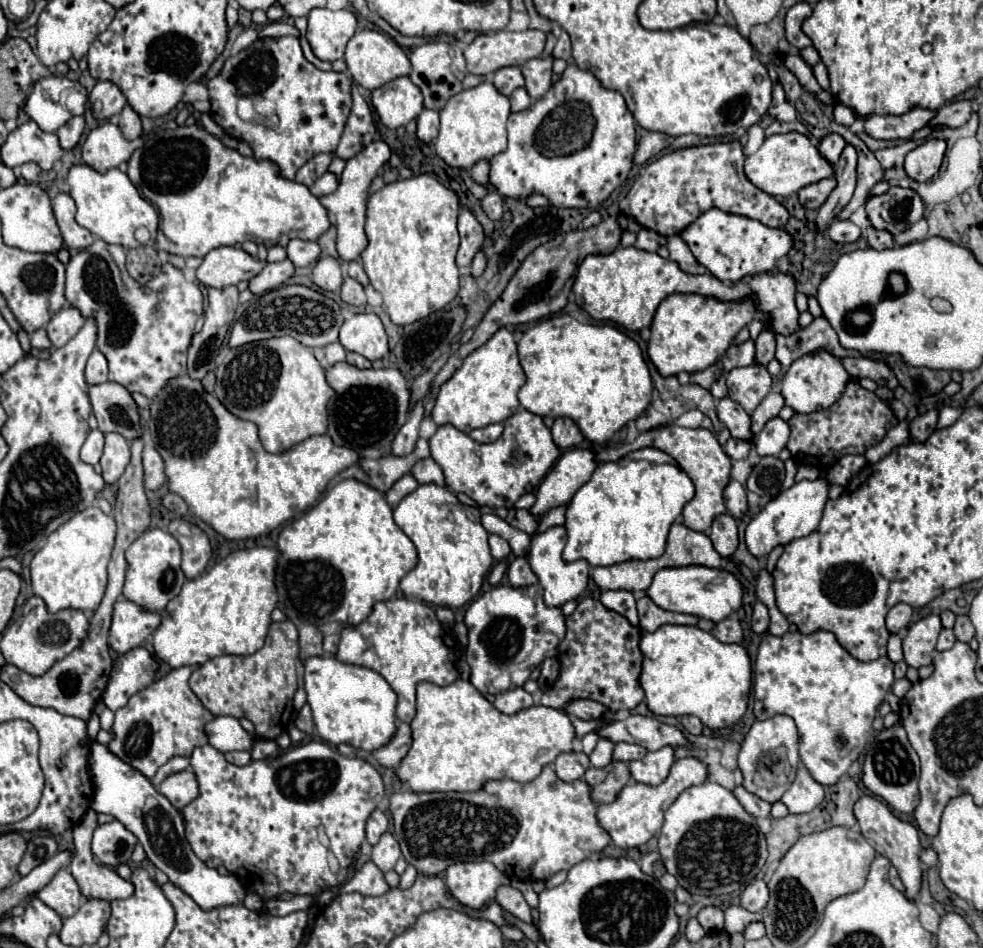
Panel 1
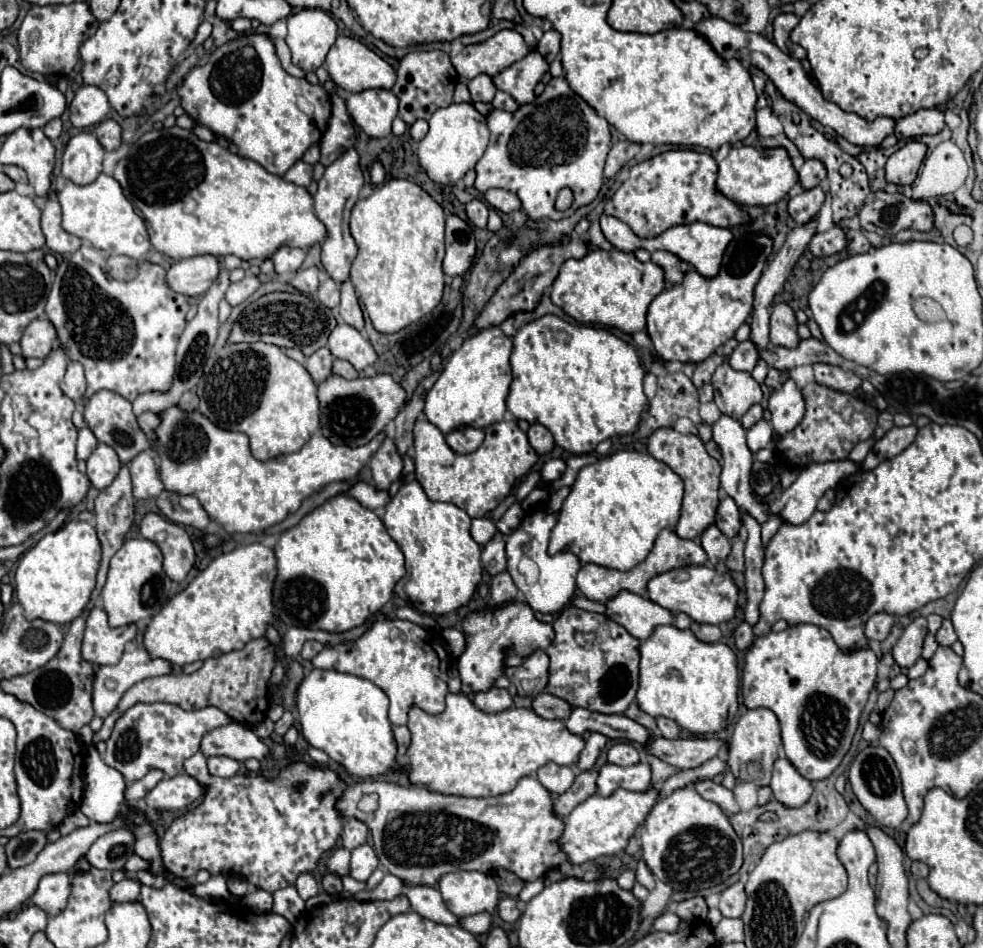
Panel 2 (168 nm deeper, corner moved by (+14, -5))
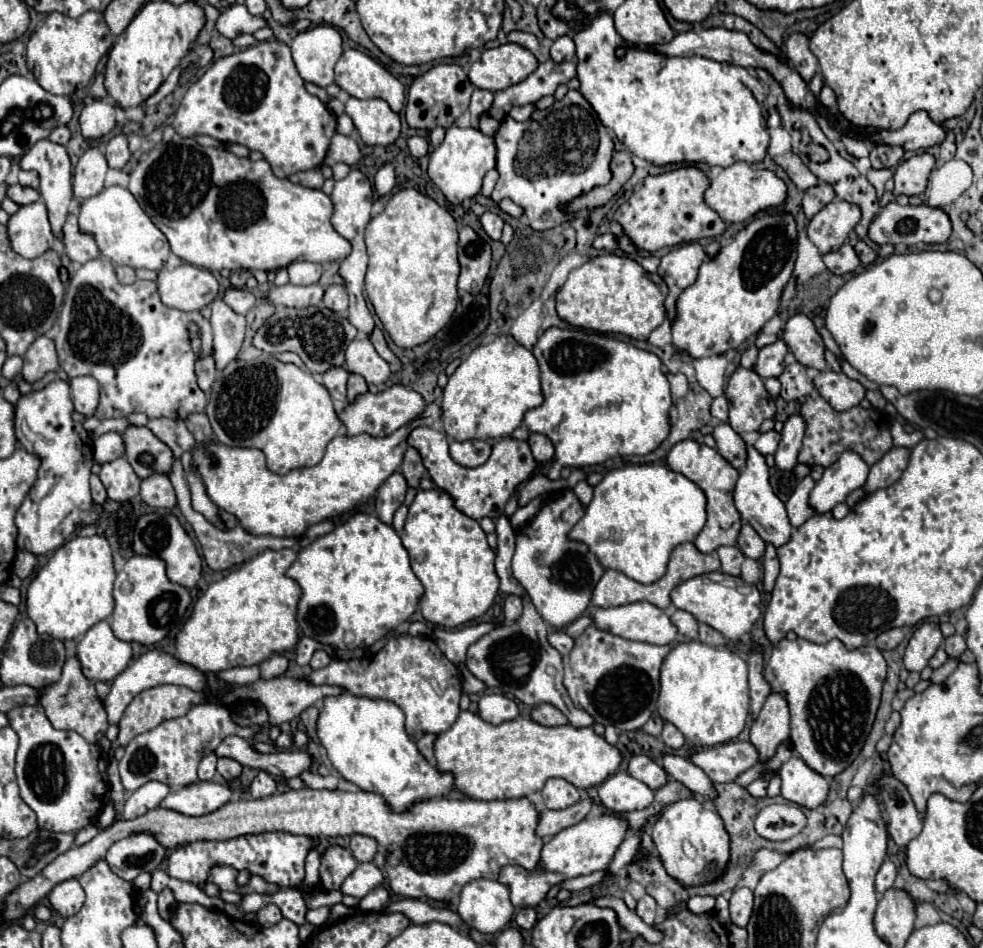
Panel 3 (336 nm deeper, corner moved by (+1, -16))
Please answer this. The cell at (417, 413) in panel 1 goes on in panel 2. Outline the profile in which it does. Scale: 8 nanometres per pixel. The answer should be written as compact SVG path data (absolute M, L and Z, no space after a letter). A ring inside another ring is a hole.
M385 439L381 443L381 447L373 455L369 467L373 473L375 489L379 489L379 491L389 489L389 485L399 479L401 469L403 469L403 461L401 461L401 455L397 453L397 447L393 445L391 439Z

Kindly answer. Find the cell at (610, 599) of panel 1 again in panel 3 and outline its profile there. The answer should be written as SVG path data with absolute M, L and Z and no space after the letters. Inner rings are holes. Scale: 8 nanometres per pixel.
M584 614L584 616L580 616L578 620L574 620L568 628L566 628L566 634L568 636L572 636L572 638L578 638L588 626L592 624L592 616L588 616L588 614Z

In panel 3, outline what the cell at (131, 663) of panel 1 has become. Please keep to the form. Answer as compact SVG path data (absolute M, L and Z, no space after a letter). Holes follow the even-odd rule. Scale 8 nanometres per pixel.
M148 650L144 652L138 660L134 660L122 674L116 676L116 680L110 686L110 694L104 700L104 708L108 712L108 722L110 724L118 724L118 720L122 718L126 706L134 700L136 694L140 694L142 690L160 686L160 684L176 684L176 686L186 686L190 690L204 690L204 674L198 672L194 666L178 662L174 656L160 652L160 650Z

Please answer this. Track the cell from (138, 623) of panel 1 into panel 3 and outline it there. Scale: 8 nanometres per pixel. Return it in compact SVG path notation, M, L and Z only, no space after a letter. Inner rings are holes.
M106 620L92 626L78 644L82 672L92 682L114 680L132 660L132 644L118 640Z

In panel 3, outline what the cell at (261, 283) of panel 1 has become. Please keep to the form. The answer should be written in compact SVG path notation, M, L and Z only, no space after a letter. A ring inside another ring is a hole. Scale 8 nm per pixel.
M230 288L224 296L224 302L238 314L248 314L254 304L256 304L256 296L250 292L250 290L236 290L236 288Z

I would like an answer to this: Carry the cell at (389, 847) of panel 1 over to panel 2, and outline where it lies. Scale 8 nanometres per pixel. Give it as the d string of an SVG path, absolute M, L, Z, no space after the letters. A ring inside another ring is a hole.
M359 845L357 849L351 851L351 877L357 879L357 881L367 881L369 875L375 871L377 867L377 857L373 853L373 849L369 845Z

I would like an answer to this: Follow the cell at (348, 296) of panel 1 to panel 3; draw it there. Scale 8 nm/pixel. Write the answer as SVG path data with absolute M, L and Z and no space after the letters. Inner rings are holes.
M328 286L326 292L324 292L324 304L338 312L338 314L344 314L348 310L348 294L346 294L346 288L344 286Z

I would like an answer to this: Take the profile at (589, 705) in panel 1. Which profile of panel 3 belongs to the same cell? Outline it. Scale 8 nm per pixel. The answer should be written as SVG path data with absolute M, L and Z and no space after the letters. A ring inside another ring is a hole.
M538 704L532 712L532 720L542 724L542 726L564 726L564 724L568 724L568 718L558 708L554 708L552 704Z

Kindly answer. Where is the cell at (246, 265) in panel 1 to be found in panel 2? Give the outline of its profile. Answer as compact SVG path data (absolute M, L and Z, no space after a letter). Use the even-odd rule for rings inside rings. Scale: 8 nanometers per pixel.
M199 255L175 261L165 275L165 283L175 293L187 297L203 295L219 273L219 261L213 255Z

